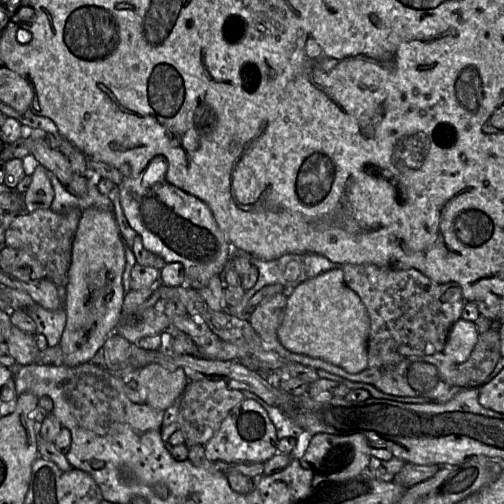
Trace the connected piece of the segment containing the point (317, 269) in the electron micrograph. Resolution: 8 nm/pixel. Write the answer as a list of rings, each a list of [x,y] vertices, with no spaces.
[[[289,253],[273,260],[251,257],[250,262],[258,269],[257,282],[245,291],[239,305],[227,308],[229,314],[245,319],[248,319],[250,314],[246,311],[248,300],[266,285],[281,284],[288,291],[305,280],[339,266],[325,256],[315,253]]]

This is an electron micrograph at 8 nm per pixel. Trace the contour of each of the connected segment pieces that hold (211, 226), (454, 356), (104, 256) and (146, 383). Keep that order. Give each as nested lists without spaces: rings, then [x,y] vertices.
[[[150,162],[137,177],[124,176],[118,185],[120,203],[130,226],[141,236],[144,247],[166,263],[179,262],[184,266],[185,284],[195,290],[206,287],[214,275],[219,275],[231,259],[232,246],[216,223],[209,206],[193,194],[169,184],[165,179],[167,163]]]
[[[460,318],[452,327],[443,353],[457,364],[466,362],[478,342],[475,323]]]
[[[95,207],[84,210],[72,246],[72,262],[68,272],[64,307],[67,321],[58,344],[63,352],[63,365],[73,367],[90,362],[106,340],[115,332],[125,296],[123,288],[125,264],[125,246],[114,213]]]
[[[158,363],[140,368],[136,378],[146,389],[146,404],[162,411],[184,392],[189,381],[183,368],[170,369]]]

